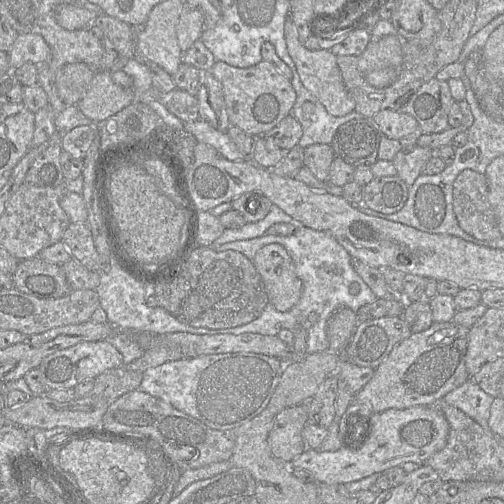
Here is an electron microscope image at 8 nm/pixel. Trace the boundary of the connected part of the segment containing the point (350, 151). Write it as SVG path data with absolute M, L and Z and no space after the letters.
M372 118L354 119L340 126L333 138L331 146L335 156L340 157L354 168L372 166L378 160L378 151L382 132Z

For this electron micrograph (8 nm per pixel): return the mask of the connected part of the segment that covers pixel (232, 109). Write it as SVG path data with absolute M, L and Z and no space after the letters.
M262 60L249 68L237 68L216 61L210 71L222 85L231 126L236 126L251 136L263 136L291 114L296 101L295 90L271 62Z

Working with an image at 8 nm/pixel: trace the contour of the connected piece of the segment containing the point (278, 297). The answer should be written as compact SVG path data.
M277 243L260 248L252 260L261 276L269 302L279 312L287 312L301 298L303 284L286 249Z

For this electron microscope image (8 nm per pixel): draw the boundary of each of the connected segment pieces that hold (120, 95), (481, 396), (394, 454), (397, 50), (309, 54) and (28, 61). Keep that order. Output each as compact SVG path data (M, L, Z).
M96 71L77 107L94 124L108 119L135 101L132 88L115 84L110 71Z
M472 378L447 393L444 400L475 420L487 433L493 434L488 421L494 397L487 394Z
M430 406L388 409L371 415L370 433L358 448L345 444L337 451L306 448L288 465L290 468L309 471L317 484L345 484L374 473L382 473L406 462L424 465L432 455L445 447L449 430L449 423L444 414Z
M398 35L383 36L377 41L370 41L364 52L358 56L358 68L370 85L385 88L398 79L403 70L402 42Z
M289 17L284 26L287 50L295 63L300 80L304 87L325 107L327 112L335 117L345 116L355 109L355 101L348 92L336 62L336 56L329 50L308 50L298 40L298 31Z
M18 35L7 52L8 67L21 65L41 66L48 63L49 50L37 35Z

